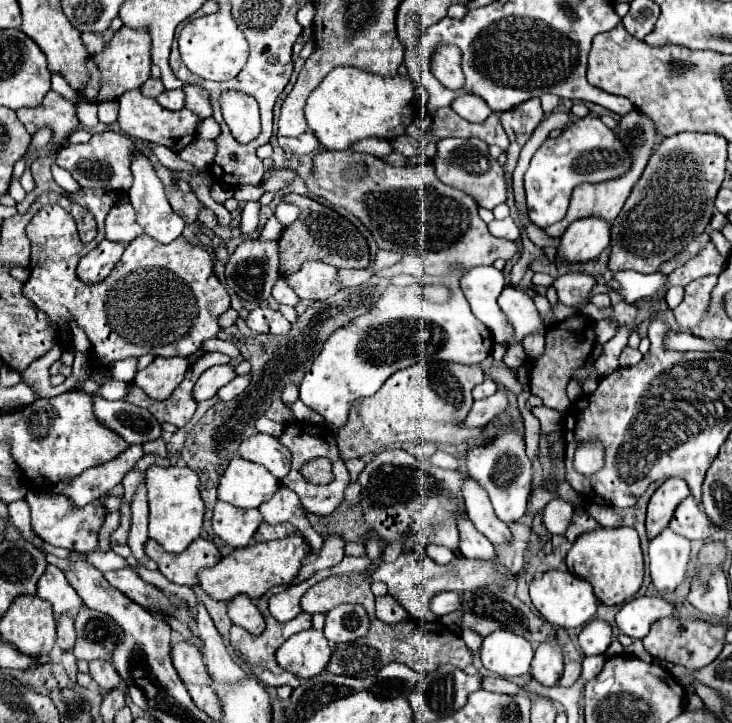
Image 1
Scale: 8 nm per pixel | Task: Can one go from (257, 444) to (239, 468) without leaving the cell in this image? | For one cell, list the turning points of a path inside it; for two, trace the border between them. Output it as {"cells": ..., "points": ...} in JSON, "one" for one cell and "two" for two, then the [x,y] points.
{"cells":"two","points":[[238,456],[246,459],[246,461],[263,465],[263,468],[266,468],[267,472],[271,473],[271,476],[281,480]]}

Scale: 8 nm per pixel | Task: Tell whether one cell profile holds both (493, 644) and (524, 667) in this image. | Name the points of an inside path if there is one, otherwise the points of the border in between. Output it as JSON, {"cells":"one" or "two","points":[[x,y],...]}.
{"cells":"one","points":[[507,659]]}

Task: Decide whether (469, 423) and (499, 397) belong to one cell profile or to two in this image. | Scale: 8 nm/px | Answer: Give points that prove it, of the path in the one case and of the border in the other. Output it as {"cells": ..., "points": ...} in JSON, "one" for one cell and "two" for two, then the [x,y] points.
{"cells":"one","points":[[481,420]]}

